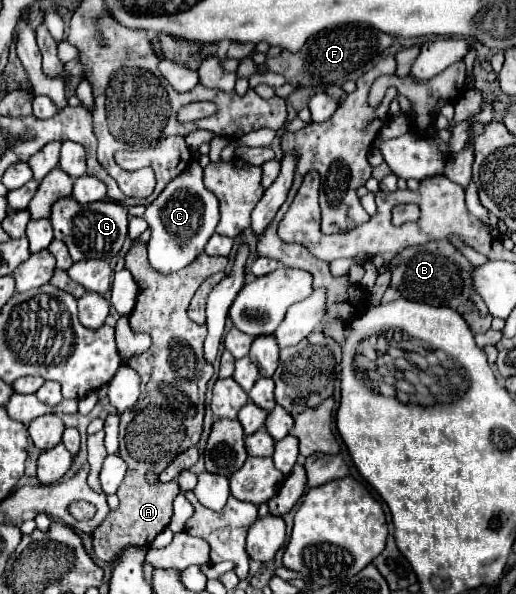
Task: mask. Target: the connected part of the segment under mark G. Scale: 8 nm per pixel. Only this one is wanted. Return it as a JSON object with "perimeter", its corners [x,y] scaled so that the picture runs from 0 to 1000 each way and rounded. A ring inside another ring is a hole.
{"perimeter":[[[130,330],[103,343],[99,377],[107,387],[107,401],[130,411],[138,434],[145,441],[165,434],[215,438],[234,424],[238,407],[246,401],[246,350],[234,340],[215,340],[215,337],[153,343],[145,340],[141,330]]]}

